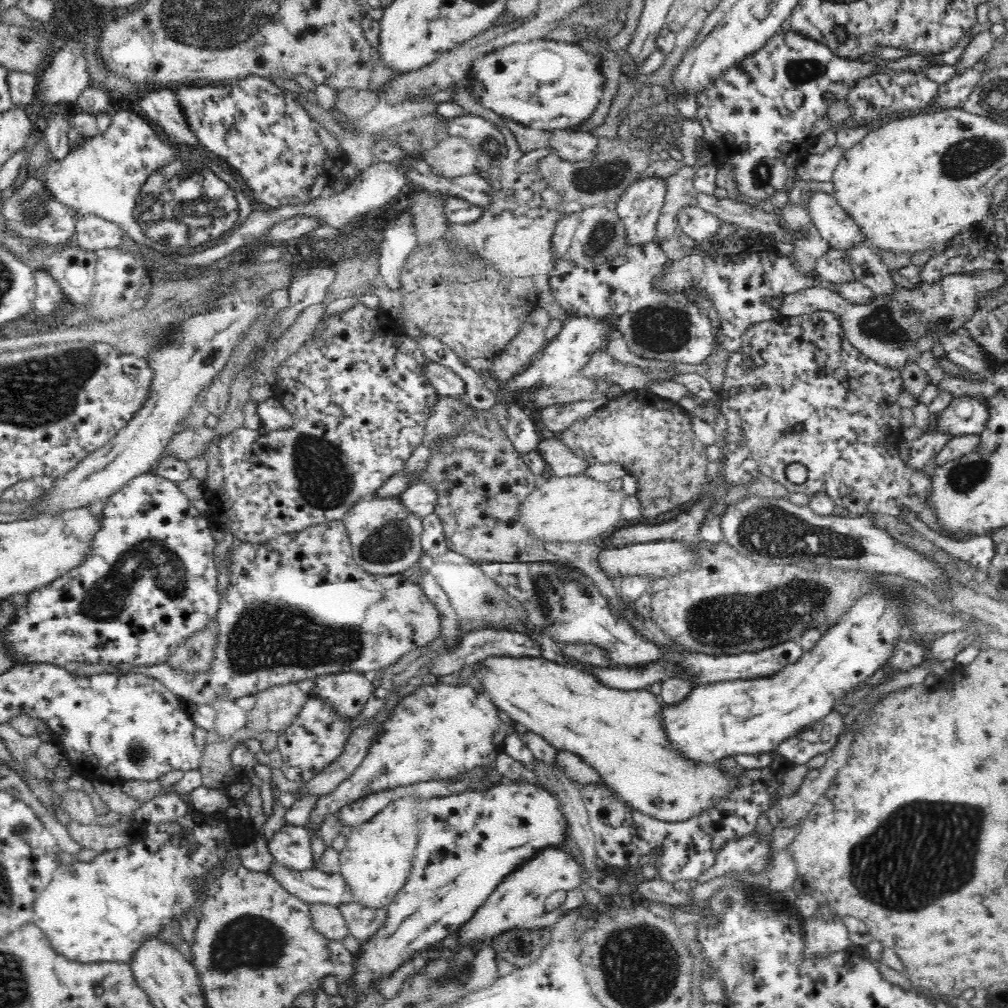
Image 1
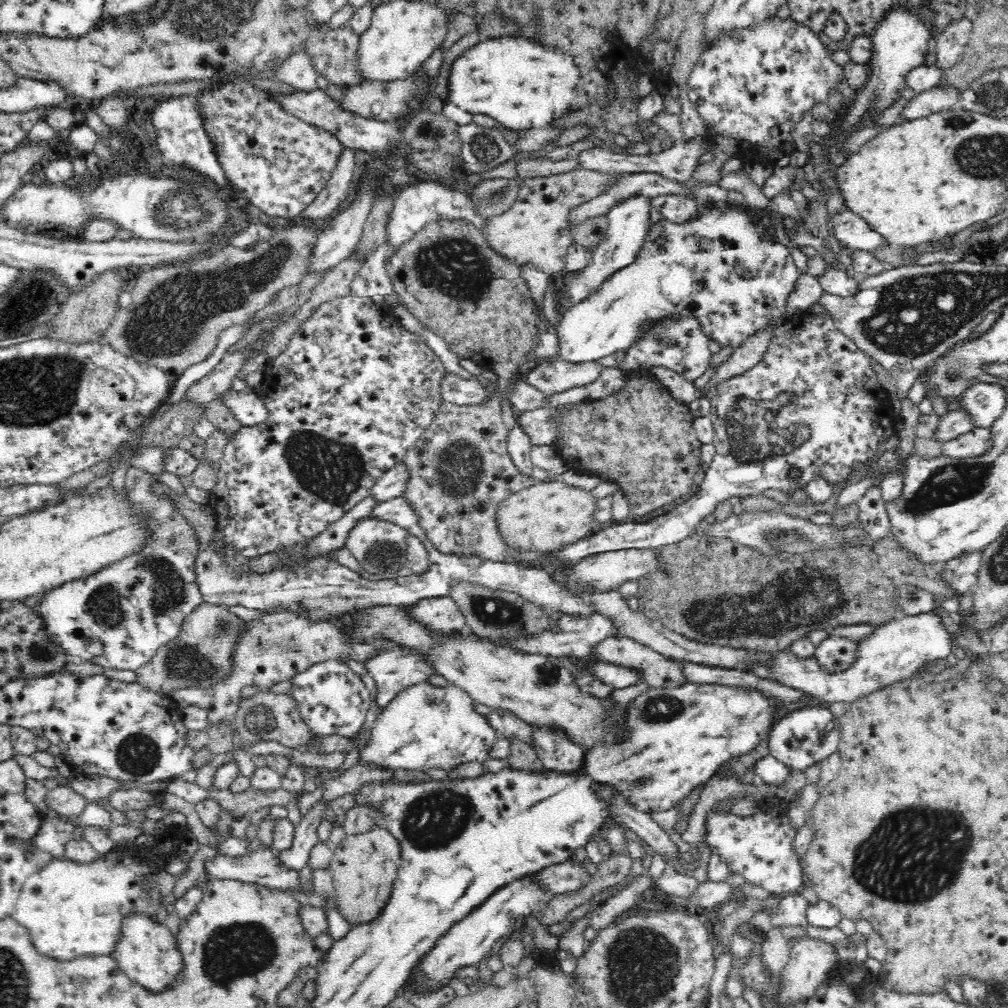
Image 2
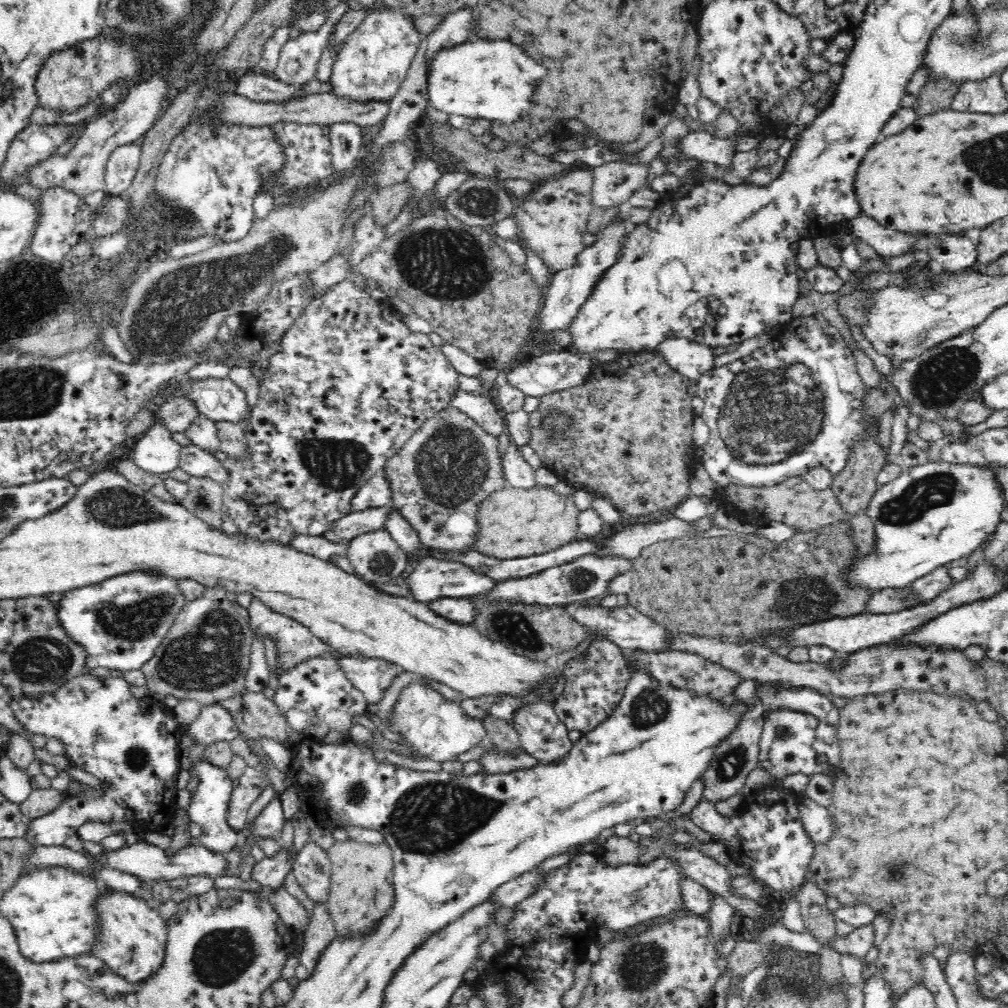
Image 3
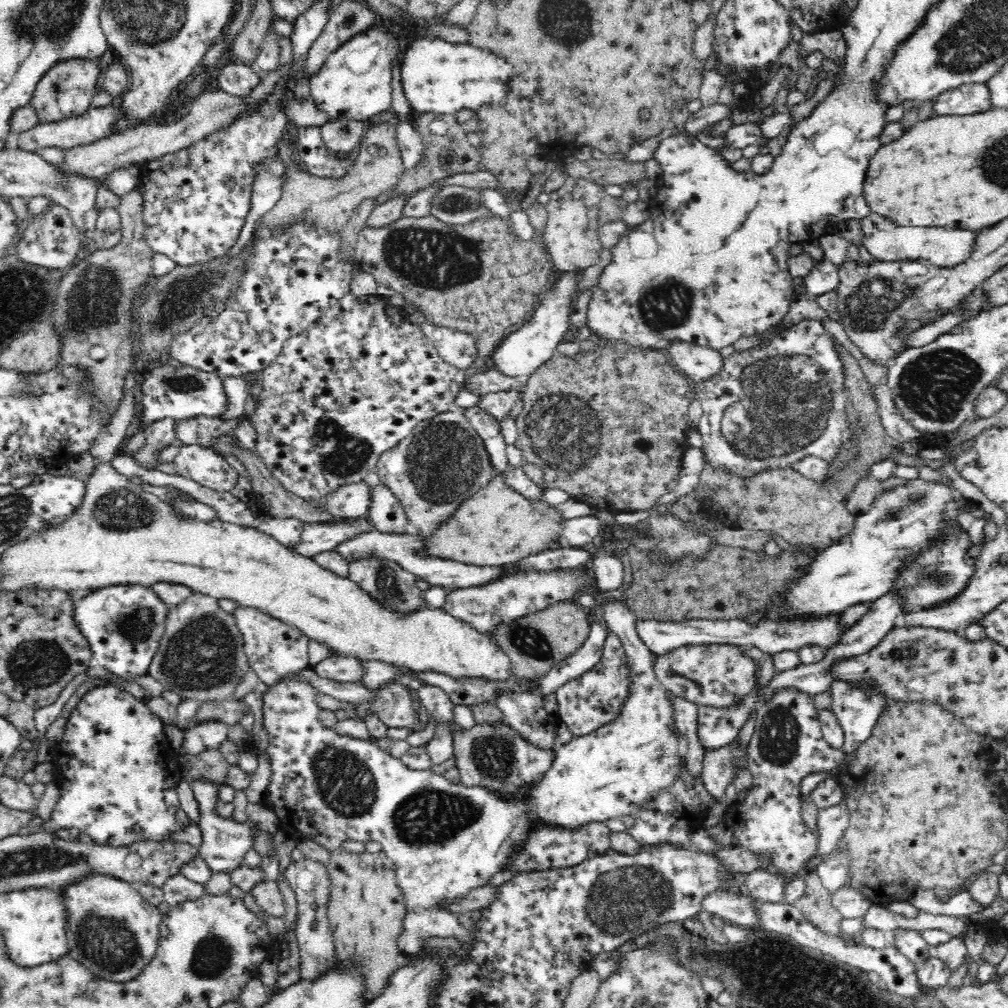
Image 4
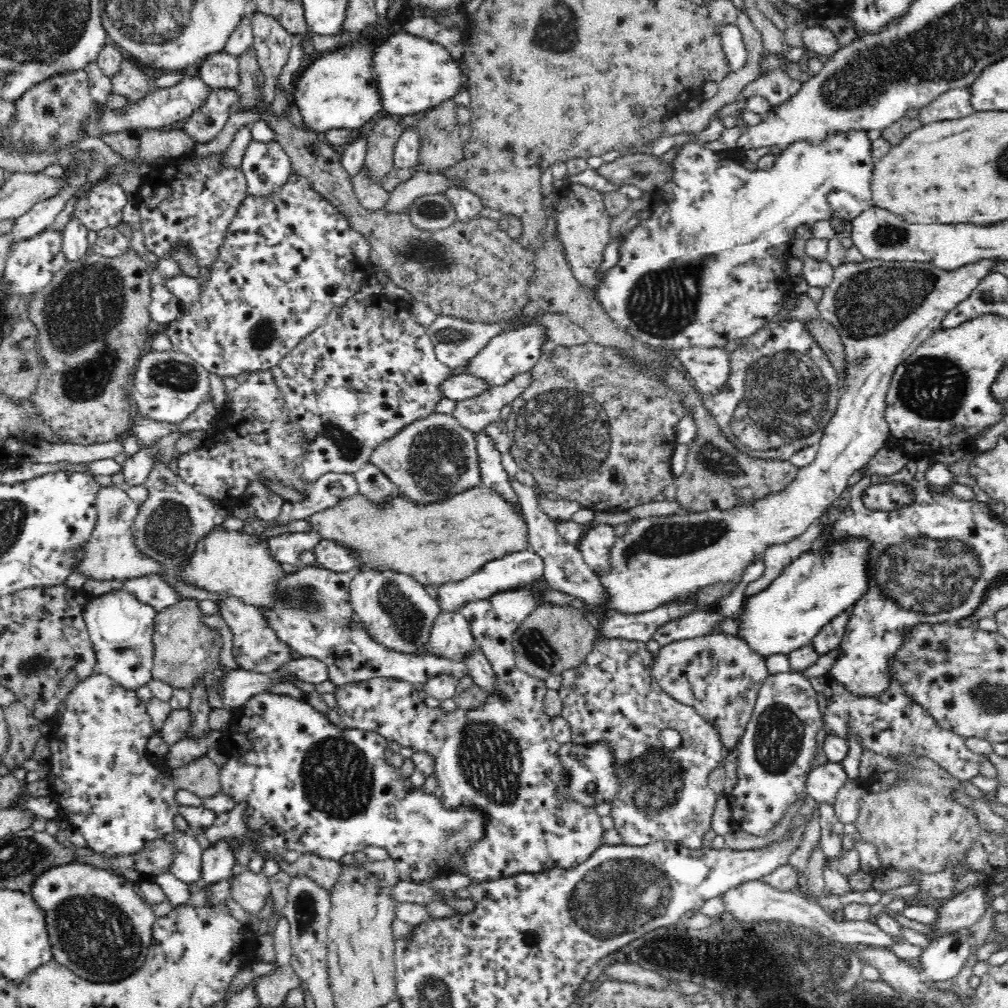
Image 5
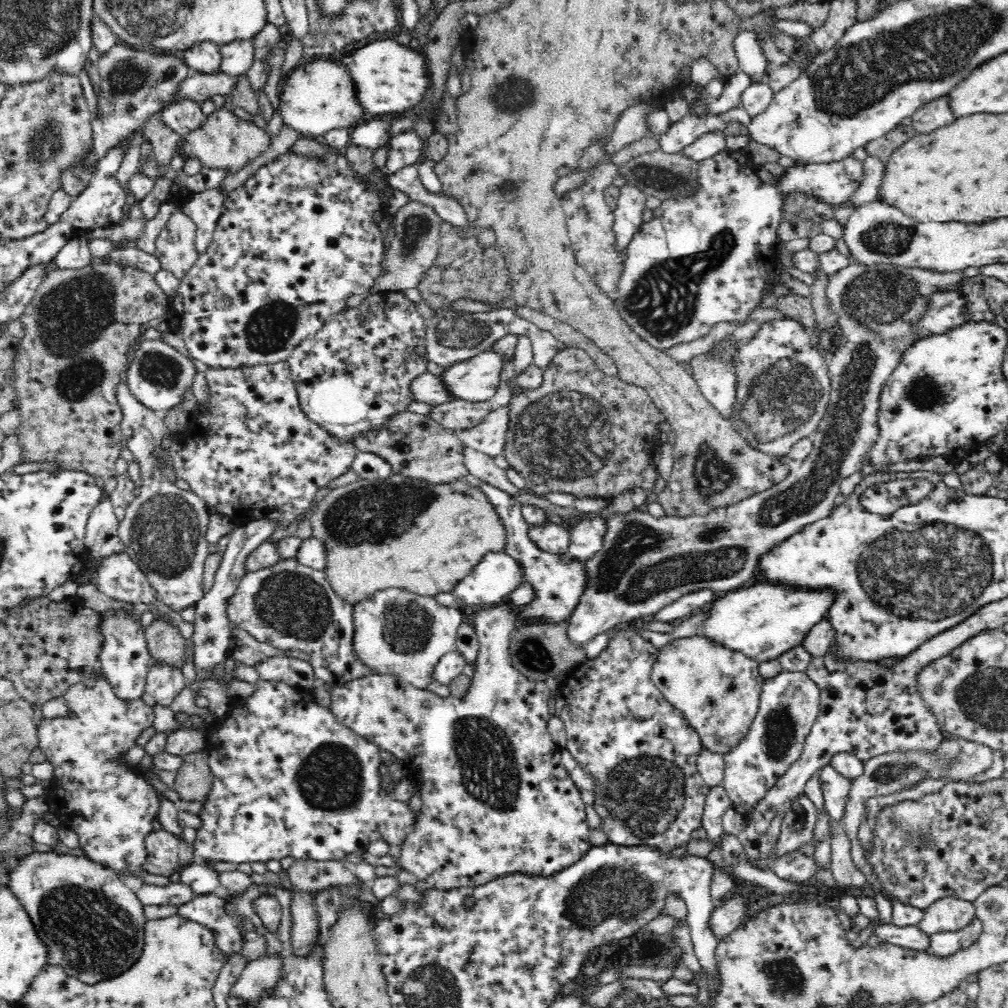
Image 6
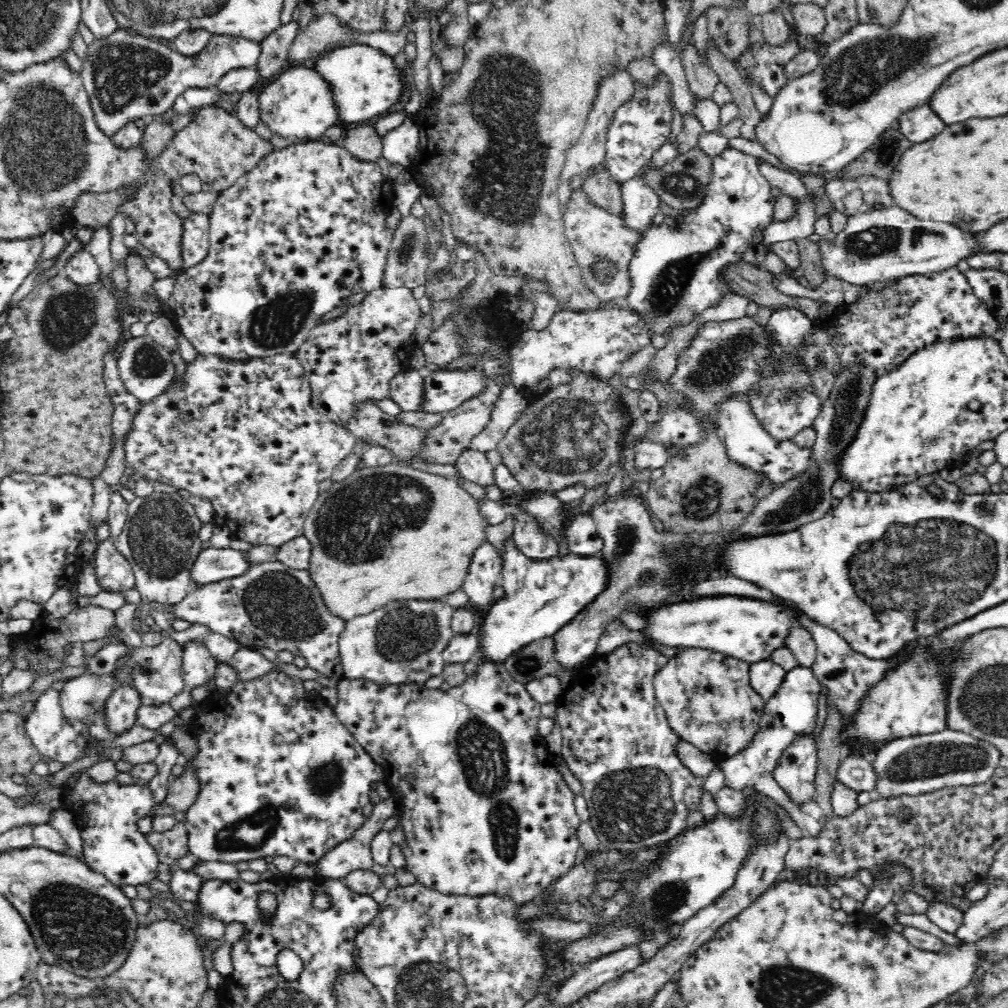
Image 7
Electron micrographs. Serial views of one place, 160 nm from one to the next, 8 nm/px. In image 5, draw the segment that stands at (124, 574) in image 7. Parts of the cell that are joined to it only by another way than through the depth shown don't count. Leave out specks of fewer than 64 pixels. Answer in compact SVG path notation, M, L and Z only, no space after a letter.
M156 575L127 581L123 588L136 594L140 601L156 607L159 614L180 600L180 593L176 591L176 587L172 587L165 578Z

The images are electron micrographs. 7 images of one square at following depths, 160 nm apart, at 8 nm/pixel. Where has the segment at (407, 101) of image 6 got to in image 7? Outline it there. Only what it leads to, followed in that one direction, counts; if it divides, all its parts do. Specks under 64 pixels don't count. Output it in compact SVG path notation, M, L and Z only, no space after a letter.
M356 44L328 51L316 62L318 69L335 88L336 105L340 109L340 120L347 127L357 122L374 119L374 116L390 114L392 106L407 100L410 88L407 73L398 68L394 58L368 44Z

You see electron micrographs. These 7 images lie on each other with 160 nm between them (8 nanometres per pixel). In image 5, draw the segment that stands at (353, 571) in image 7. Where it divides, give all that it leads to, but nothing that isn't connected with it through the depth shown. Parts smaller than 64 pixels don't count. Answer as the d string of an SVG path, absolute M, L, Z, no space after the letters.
M481 487L466 490L462 494L454 494L448 501L416 507L406 501L399 493L388 502L389 506L382 509L380 504L372 504L361 494L347 499L332 509L310 514L306 519L310 528L320 532L324 539L334 540L360 553L363 559L362 568L392 570L412 574L424 586L440 586L446 582L464 581L477 574L485 565L516 552L530 549L529 527L523 511L515 502L505 498L502 491L492 487Z

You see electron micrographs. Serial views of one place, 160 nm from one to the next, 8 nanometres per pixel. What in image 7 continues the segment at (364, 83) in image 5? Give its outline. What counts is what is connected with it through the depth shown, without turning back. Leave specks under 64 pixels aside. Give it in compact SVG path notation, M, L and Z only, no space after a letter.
M291 65L276 80L263 86L259 102L260 119L270 127L273 134L282 137L303 142L323 140L328 128L343 125L340 109L336 105L335 88L314 67Z

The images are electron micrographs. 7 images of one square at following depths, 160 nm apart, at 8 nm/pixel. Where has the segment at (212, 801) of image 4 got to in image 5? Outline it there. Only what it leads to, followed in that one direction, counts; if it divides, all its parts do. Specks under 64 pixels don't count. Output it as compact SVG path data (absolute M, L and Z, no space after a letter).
M228 837L220 839L215 844L211 844L202 853L202 880L216 884L220 880L228 878L238 866L236 861L234 846Z

